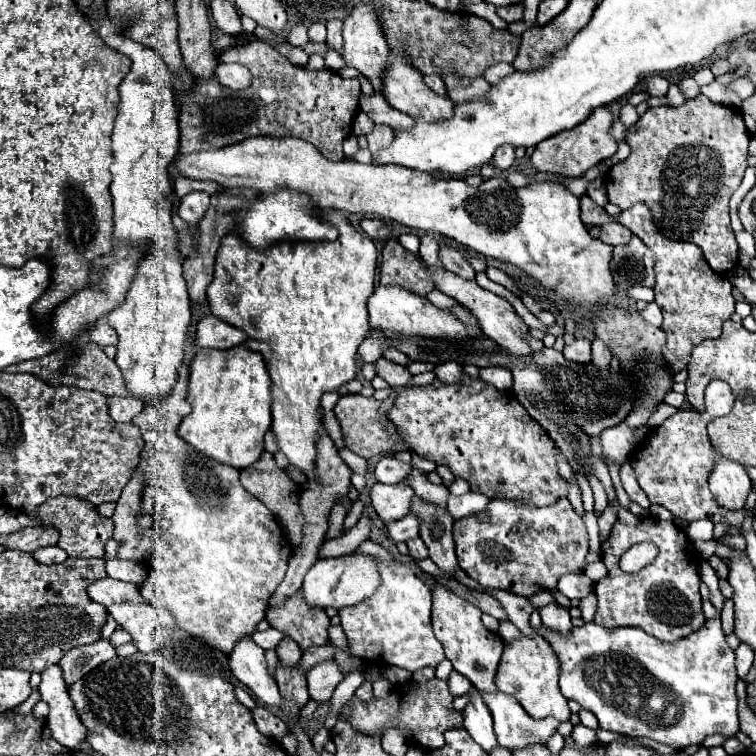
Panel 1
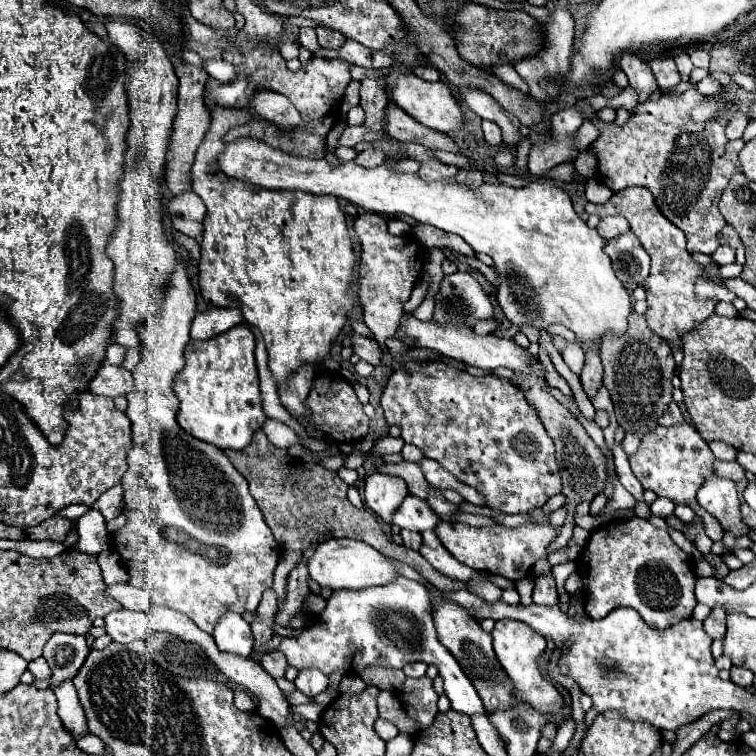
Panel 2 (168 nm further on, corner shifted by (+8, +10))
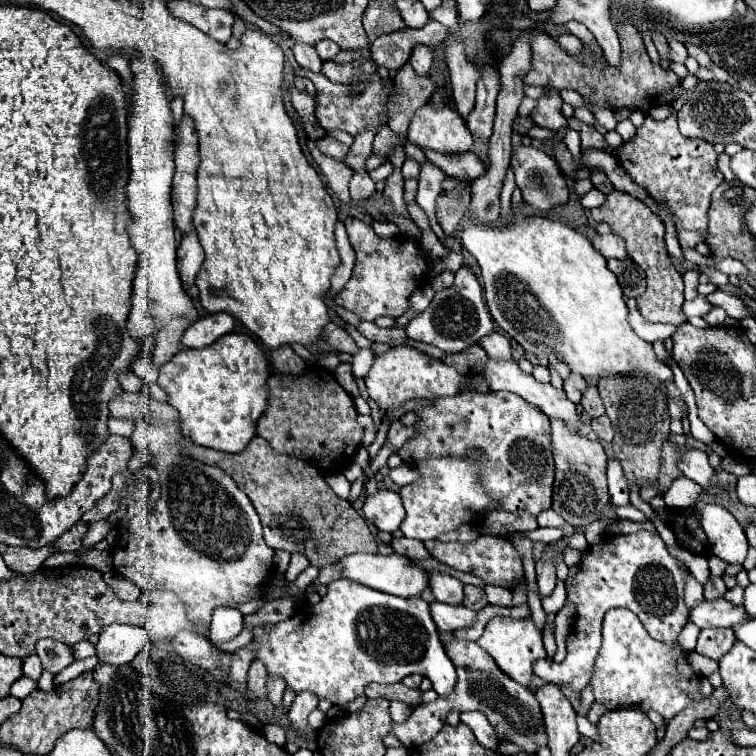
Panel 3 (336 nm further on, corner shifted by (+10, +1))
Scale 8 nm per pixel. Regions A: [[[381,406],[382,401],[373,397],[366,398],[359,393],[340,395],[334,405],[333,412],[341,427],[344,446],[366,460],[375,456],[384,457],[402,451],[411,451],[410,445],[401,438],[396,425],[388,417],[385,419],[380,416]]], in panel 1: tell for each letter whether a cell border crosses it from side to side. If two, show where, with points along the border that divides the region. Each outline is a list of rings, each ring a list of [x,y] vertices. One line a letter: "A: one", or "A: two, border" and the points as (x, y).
A: one

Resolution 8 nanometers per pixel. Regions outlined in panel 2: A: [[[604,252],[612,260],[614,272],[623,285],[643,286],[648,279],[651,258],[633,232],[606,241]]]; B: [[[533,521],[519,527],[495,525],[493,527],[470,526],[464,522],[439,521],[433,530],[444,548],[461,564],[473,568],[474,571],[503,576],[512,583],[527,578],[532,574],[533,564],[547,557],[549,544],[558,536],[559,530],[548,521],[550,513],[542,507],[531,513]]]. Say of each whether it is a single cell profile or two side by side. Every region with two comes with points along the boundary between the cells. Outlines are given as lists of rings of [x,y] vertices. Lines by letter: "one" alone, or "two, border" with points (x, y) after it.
A: one
B: one

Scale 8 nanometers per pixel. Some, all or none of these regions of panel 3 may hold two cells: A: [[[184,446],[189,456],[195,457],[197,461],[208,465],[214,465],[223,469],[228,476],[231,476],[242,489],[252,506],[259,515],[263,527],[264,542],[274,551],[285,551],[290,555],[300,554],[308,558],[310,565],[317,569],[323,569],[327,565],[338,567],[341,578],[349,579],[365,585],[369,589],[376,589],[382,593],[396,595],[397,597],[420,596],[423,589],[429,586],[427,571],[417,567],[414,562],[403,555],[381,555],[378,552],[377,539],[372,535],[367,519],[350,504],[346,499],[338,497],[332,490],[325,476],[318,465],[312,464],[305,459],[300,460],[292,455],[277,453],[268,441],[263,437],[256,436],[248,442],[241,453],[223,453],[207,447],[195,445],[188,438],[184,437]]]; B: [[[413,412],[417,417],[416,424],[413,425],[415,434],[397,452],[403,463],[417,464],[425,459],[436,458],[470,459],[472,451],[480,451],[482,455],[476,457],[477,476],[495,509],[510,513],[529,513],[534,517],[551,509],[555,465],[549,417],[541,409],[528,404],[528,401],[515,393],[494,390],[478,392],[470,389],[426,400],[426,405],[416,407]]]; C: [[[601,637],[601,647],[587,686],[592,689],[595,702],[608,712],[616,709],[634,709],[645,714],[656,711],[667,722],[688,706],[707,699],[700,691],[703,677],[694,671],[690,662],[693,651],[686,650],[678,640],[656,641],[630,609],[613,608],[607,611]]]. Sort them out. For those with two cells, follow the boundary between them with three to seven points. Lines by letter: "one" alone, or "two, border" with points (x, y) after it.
A: two, border (378, 553), (350, 553), (336, 558), (331, 564)
B: one
C: one

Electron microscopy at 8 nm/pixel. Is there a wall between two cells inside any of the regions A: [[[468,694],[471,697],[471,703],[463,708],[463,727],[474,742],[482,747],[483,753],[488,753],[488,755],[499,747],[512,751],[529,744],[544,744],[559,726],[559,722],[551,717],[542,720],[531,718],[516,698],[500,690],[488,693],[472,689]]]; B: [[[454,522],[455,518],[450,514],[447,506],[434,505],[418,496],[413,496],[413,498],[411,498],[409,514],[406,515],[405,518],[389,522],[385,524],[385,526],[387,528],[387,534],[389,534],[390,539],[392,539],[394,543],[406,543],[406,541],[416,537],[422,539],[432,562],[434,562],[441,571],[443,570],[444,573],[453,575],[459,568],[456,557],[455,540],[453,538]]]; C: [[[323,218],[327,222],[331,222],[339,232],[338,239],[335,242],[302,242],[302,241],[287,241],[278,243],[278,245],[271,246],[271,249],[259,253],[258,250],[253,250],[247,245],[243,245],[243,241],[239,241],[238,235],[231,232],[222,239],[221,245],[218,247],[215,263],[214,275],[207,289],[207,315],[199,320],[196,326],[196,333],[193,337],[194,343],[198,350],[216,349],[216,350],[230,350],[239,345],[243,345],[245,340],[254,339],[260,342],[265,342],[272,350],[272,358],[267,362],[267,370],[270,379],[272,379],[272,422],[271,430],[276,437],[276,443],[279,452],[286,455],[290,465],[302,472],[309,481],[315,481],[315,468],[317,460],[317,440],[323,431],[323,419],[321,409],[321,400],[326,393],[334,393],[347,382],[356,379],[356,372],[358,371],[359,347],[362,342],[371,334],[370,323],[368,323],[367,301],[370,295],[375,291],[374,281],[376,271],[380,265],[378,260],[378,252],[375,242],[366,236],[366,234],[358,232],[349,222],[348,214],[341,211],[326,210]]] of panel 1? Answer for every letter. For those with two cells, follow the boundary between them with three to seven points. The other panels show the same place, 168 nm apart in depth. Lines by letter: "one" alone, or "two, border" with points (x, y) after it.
A: two, border (479, 691), (482, 703), (492, 718), (493, 732), (500, 746)
B: two, border (409, 513), (418, 520), (419, 536)
C: two, border (207, 312), (211, 312), (227, 323), (241, 329), (248, 339)

